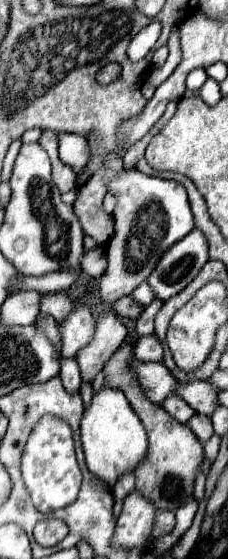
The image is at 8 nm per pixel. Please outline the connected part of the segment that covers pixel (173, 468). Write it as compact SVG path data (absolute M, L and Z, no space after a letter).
M131 346L119 348L105 364L105 382L117 384L117 388L123 390L123 394L127 396L131 408L143 422L149 436L149 452L147 452L147 458L139 462L135 470L135 484L137 484L137 490L143 492L143 496L151 498L155 506L159 506L159 510L163 508L175 510L193 498L191 488L193 488L195 472L203 460L203 446L187 424L177 422L161 406L155 406L145 398L143 390L139 388L139 382L131 372L131 362L133 362L133 348Z

